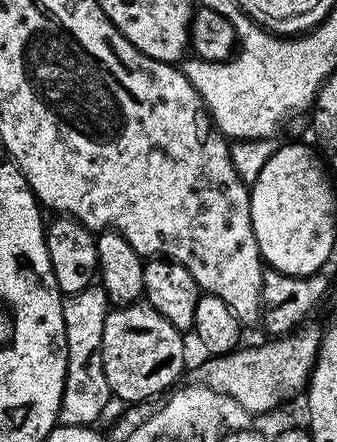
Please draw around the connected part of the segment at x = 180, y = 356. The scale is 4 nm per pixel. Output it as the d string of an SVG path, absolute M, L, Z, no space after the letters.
M146 302L125 304L111 309L102 326L102 370L106 370L106 382L109 393L120 400L129 400L132 406L139 405L140 400L148 400L159 392L164 392L184 372L184 339L177 328L170 326L158 310Z

